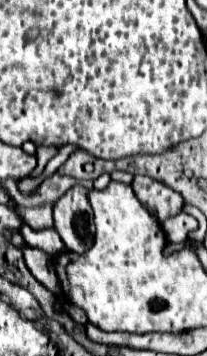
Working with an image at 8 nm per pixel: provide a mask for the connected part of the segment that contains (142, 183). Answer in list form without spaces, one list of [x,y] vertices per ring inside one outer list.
[[[134,176],[132,188],[134,194],[140,198],[140,202],[158,218],[158,222],[164,222],[166,218],[180,214],[184,206],[180,194],[176,194],[166,184],[152,180],[148,176]]]

